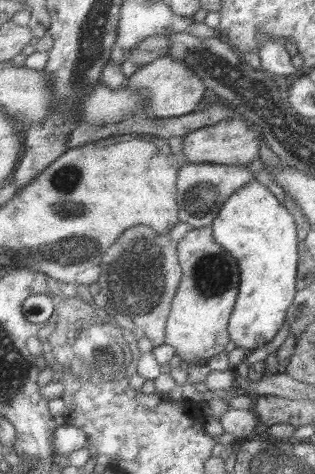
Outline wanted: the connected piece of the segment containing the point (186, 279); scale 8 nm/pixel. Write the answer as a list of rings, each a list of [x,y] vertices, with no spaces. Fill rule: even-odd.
[[[212,226],[187,232],[178,241],[178,258],[184,276],[168,320],[166,343],[176,349],[184,365],[206,365],[231,341],[230,320],[240,294],[242,271],[237,258],[215,241]]]

